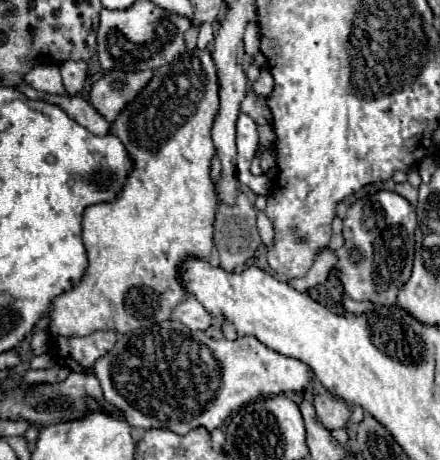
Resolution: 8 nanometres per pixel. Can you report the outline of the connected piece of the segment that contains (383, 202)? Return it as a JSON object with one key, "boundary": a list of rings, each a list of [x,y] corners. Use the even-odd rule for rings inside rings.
{"boundary":[[[378,191],[366,199],[360,199],[348,209],[344,219],[344,247],[336,251],[340,271],[340,283],[344,287],[344,295],[356,301],[372,301],[374,305],[394,305],[398,291],[410,279],[412,259],[414,259],[414,231],[416,231],[416,211],[414,207],[392,191]]]}

